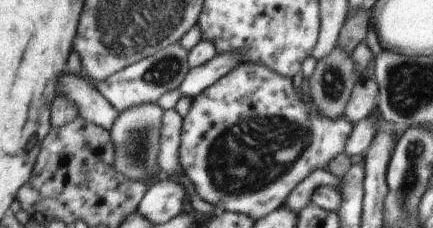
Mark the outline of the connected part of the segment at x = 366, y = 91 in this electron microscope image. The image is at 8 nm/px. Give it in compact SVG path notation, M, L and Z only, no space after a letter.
M374 79L357 83L347 100L343 116L349 123L356 124L367 113L377 109L378 97L379 87Z

